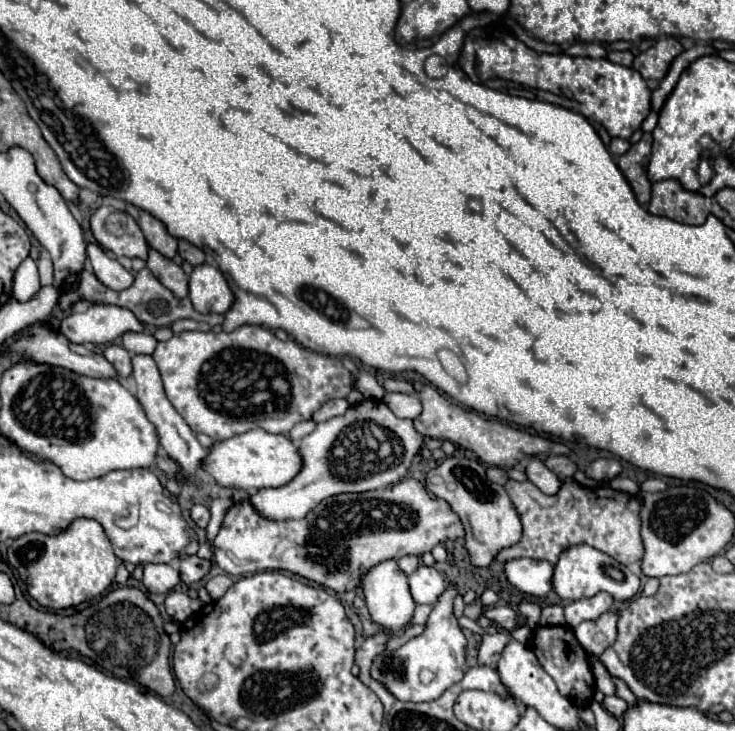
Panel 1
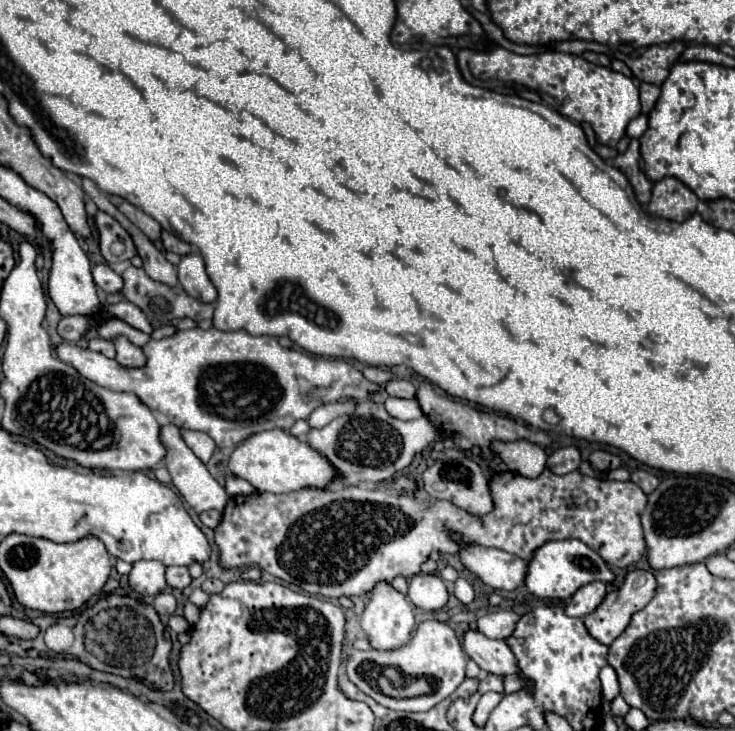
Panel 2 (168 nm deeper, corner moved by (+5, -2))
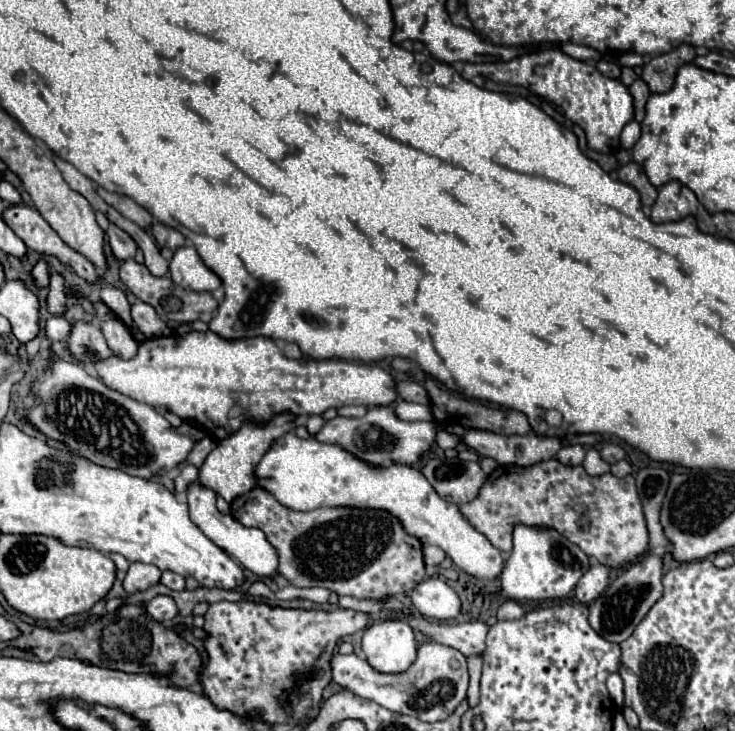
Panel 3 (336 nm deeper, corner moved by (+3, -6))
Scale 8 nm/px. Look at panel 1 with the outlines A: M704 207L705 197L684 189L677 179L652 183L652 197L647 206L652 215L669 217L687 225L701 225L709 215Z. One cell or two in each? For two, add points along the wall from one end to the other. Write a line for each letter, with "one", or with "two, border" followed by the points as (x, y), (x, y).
A: one

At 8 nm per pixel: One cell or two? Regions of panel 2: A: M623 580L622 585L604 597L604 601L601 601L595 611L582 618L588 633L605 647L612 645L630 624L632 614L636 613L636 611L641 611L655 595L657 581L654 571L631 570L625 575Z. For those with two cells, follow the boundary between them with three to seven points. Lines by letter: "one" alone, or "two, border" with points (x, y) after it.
A: one

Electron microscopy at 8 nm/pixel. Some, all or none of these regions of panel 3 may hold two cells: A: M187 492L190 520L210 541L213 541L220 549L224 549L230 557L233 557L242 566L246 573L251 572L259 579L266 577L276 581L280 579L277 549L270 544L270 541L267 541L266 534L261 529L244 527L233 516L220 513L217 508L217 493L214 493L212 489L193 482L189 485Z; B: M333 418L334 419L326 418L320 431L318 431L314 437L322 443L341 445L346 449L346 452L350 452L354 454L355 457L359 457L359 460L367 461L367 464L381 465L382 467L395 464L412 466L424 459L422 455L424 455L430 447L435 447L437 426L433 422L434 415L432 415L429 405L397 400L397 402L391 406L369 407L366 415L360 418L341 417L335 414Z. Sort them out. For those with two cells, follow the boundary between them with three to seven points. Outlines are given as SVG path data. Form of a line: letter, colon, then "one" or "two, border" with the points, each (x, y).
A: one
B: two, border (392, 405), (393, 411), (403, 420), (432, 421)

